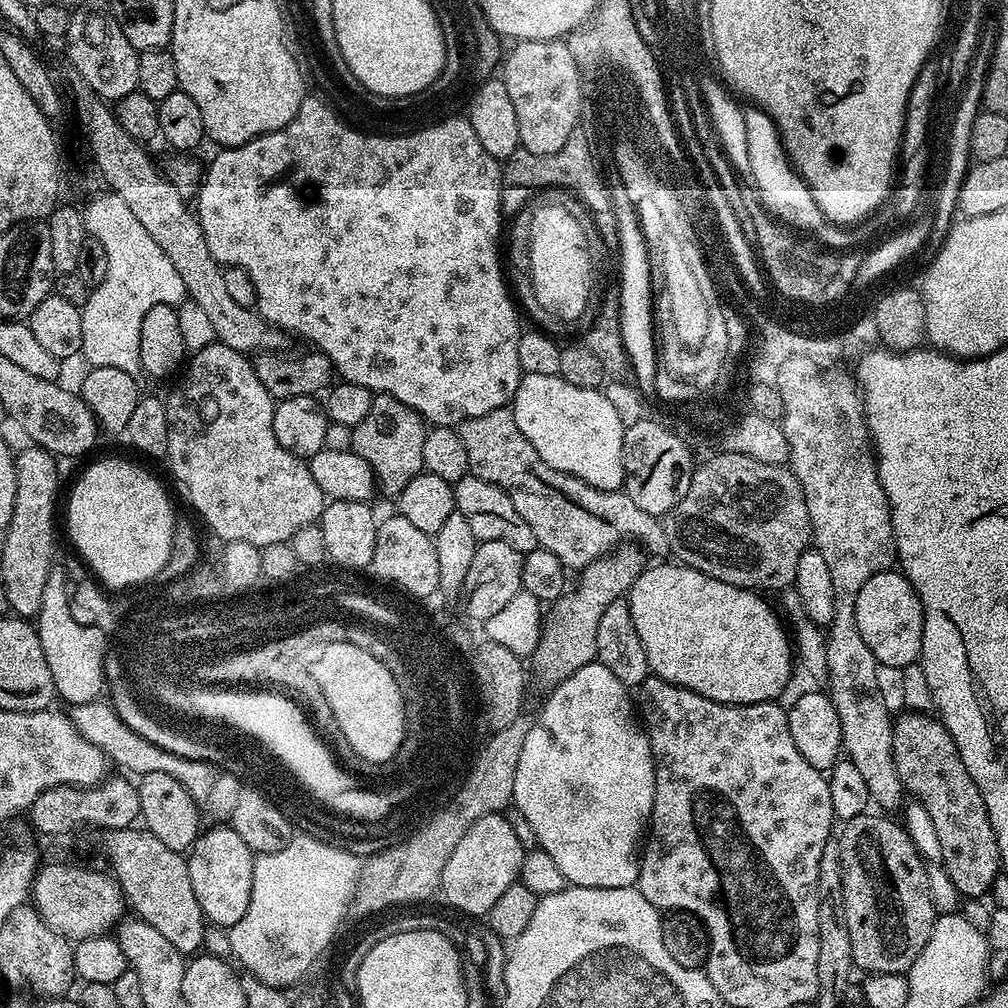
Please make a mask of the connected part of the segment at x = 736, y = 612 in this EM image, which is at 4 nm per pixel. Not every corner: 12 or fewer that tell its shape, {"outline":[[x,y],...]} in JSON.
{"outline":[[679,562],[626,597],[649,669],[775,701],[794,648],[759,591]]}

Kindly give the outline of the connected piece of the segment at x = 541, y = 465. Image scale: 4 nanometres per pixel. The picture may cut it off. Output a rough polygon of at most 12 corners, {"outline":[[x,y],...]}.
{"outline":[[511,407],[458,431],[537,545],[584,568],[625,542],[668,552],[627,492],[546,466]]}

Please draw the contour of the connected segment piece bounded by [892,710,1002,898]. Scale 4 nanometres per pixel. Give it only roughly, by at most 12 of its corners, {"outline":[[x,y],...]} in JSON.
{"outline":[[904,710],[892,753],[959,895],[1002,865],[986,802],[935,715]]}

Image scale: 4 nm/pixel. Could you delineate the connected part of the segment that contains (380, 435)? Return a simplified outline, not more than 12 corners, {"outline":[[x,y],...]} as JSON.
{"outline":[[373,395],[352,451],[392,498],[424,471],[426,422]]}

